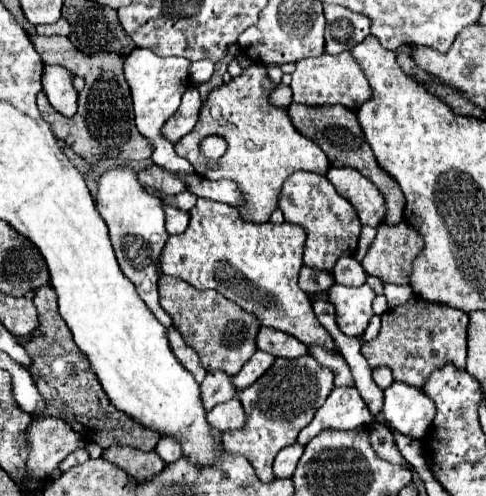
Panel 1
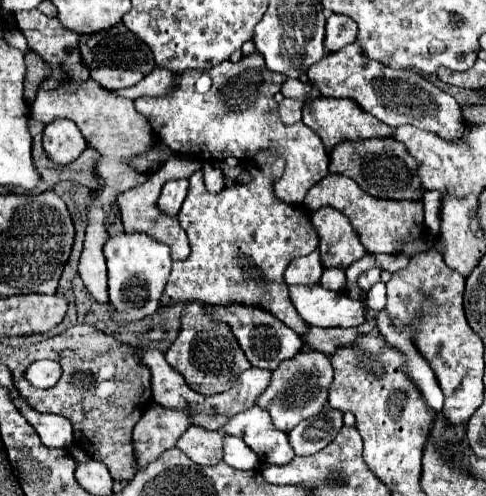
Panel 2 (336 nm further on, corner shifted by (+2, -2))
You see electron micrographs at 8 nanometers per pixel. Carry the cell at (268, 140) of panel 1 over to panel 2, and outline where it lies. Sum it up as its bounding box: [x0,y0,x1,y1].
[135,51,329,205]

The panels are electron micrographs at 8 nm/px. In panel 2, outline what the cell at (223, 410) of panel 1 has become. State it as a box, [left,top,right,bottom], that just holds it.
[223,405,295,465]

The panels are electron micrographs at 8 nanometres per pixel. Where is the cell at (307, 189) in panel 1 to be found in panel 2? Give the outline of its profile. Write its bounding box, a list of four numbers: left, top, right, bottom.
[309,207,365,269]

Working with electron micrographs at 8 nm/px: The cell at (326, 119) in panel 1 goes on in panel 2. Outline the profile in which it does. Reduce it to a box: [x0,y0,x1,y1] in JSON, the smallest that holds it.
[329,139,423,201]

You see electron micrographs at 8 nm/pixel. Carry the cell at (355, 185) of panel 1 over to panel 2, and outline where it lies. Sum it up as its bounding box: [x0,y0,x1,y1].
[303,173,427,255]

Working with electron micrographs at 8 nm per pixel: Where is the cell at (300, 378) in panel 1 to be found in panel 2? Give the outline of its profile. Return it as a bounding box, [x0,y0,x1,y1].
[257,351,333,433]

